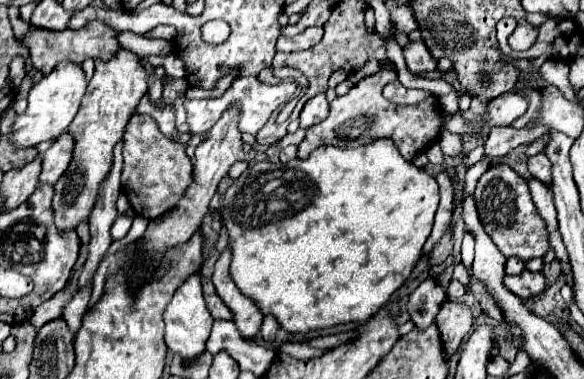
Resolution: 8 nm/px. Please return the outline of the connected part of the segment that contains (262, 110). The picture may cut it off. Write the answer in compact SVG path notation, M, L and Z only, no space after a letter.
M254 76L236 78L232 86L214 102L214 110L222 114L230 104L240 104L242 118L238 124L240 132L256 134L268 120L268 116L296 92L294 82L280 82L274 86L260 84Z

